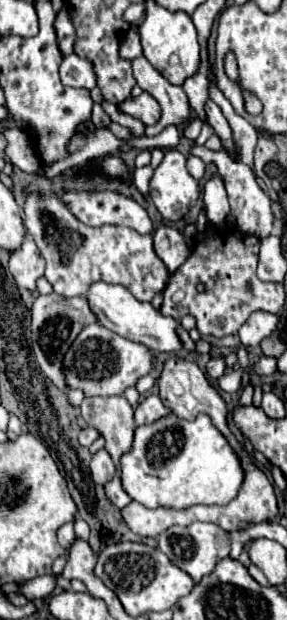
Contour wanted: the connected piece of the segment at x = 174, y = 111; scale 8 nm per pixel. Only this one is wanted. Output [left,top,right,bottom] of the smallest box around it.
[132,57,190,137]

